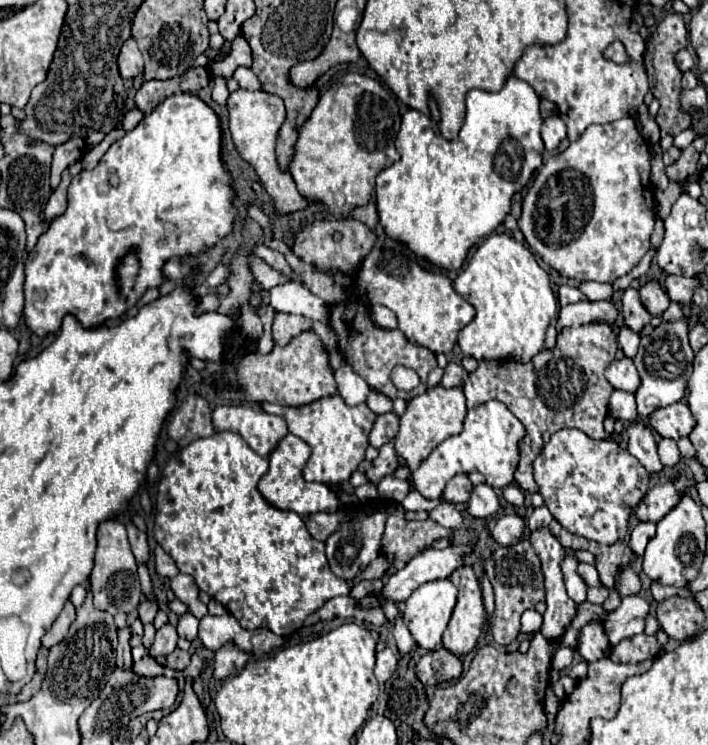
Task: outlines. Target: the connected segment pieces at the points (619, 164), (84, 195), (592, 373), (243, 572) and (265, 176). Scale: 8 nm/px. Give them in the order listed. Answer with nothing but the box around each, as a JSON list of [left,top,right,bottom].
[[519,116,655,282],[23,92,237,336],[463,324,617,492],[153,432,387,636],[227,88,309,214]]

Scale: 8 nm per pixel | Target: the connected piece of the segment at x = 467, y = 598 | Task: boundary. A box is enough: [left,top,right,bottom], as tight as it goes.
[443,566,485,656]

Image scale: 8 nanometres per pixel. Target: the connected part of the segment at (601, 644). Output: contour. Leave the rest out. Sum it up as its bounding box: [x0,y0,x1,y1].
[577,622,611,662]

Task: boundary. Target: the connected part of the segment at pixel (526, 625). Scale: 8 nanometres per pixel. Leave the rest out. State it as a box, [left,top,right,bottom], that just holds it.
[521,610,541,634]

